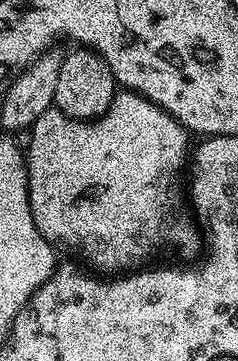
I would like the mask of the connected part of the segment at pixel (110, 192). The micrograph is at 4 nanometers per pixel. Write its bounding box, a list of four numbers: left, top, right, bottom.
[27,91,203,275]

